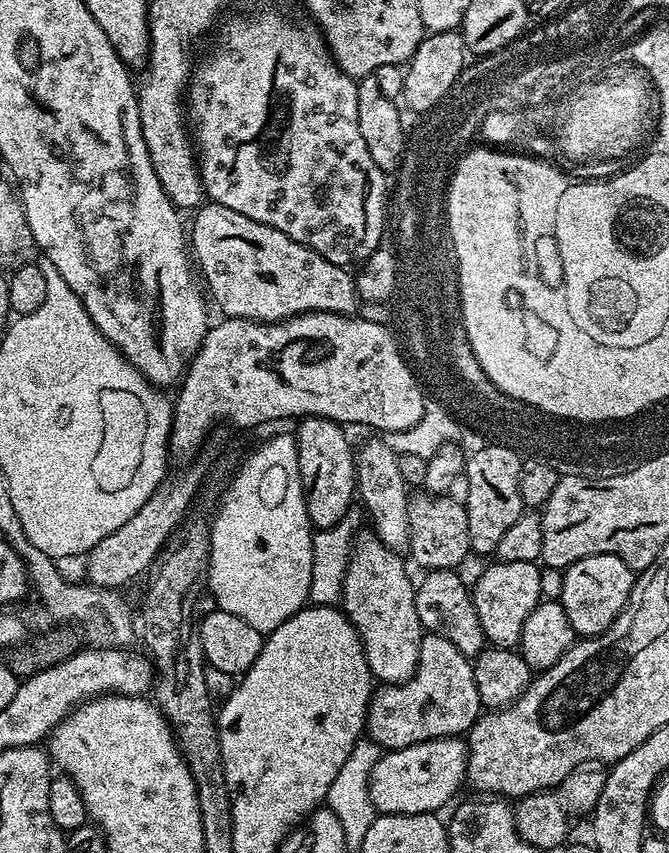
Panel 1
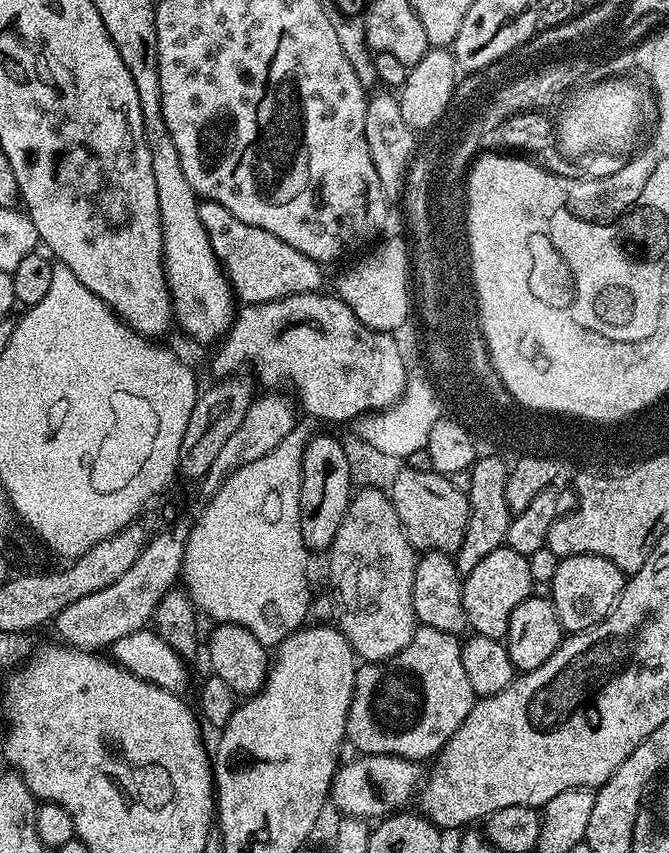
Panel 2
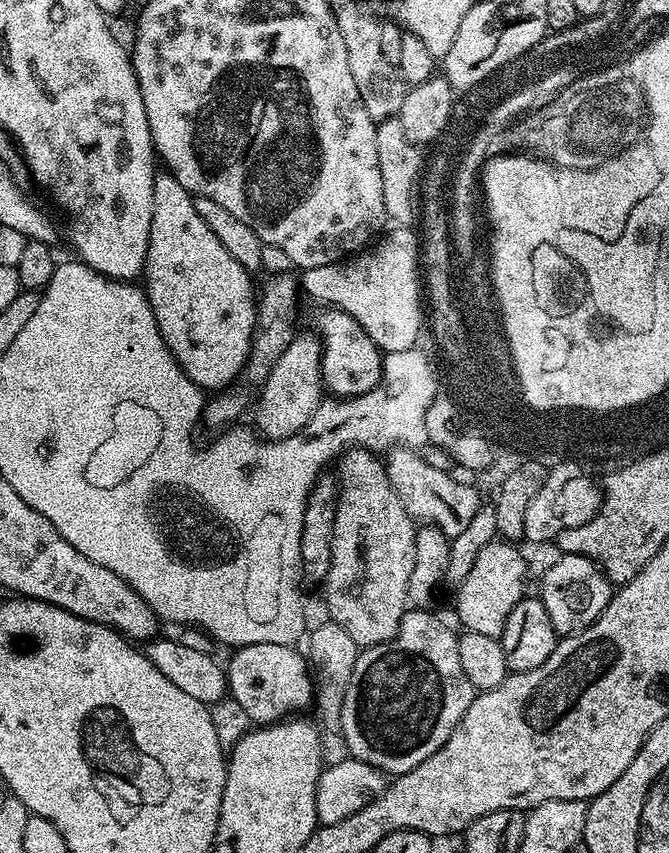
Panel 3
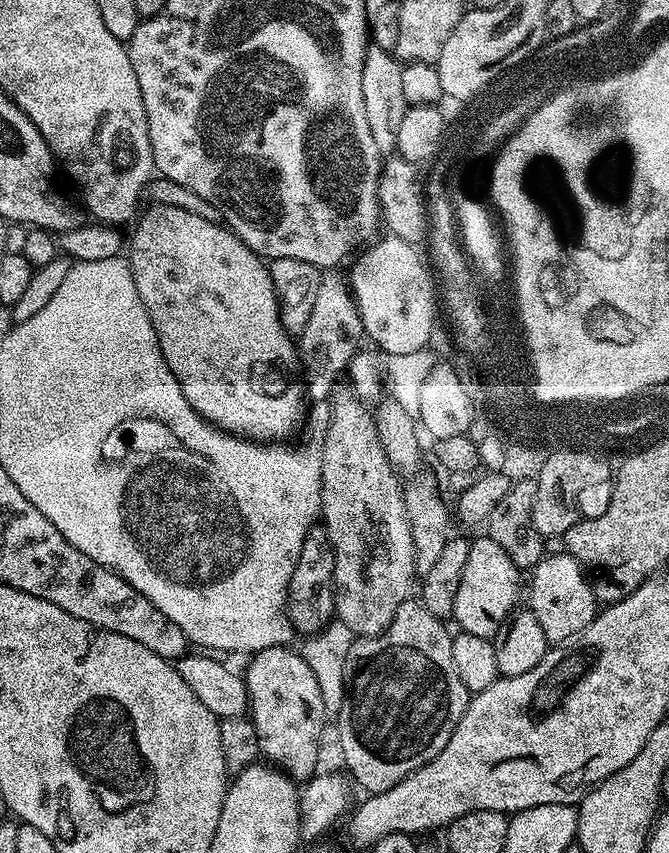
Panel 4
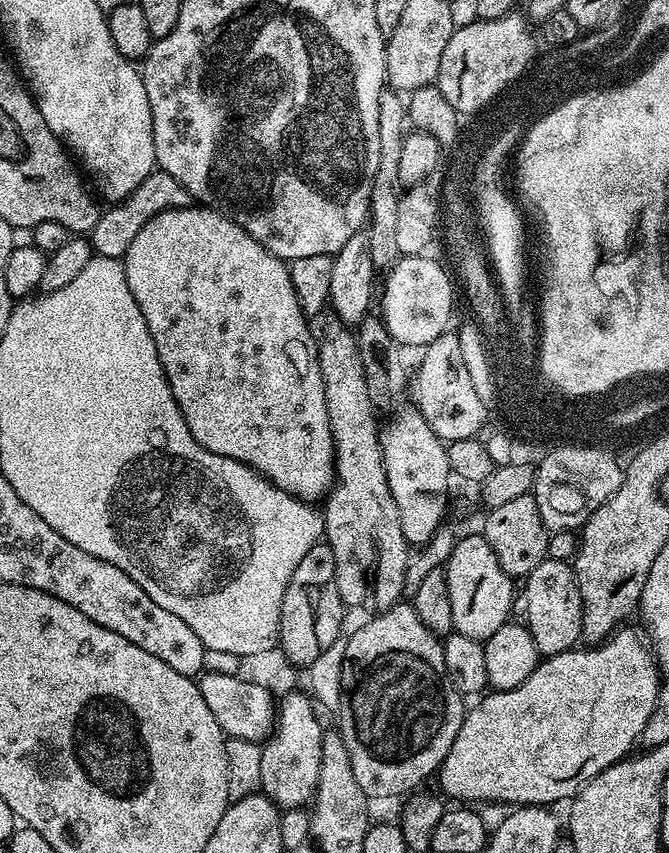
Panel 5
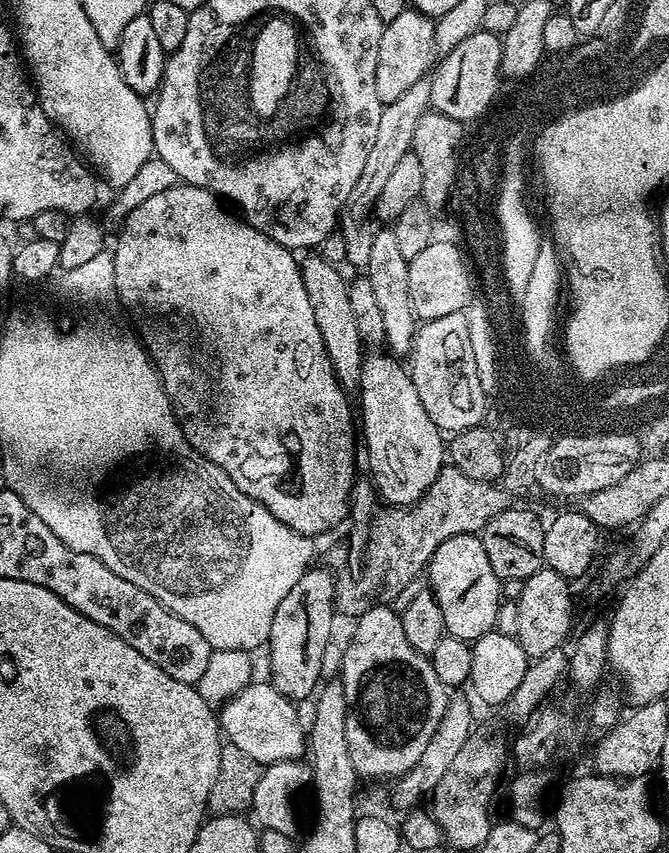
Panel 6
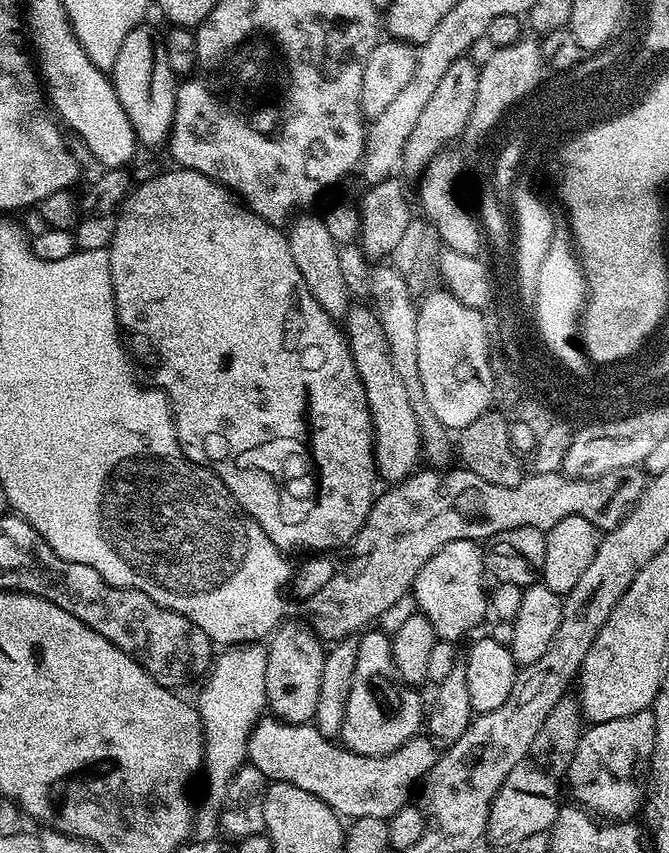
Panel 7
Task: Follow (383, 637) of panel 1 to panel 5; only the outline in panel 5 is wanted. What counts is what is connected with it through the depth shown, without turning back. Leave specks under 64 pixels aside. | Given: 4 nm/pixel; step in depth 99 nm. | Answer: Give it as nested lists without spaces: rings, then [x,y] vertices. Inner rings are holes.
[[[335,318],[329,320],[324,333],[319,333],[316,350],[316,361],[322,370],[326,412],[330,414],[332,445],[336,455],[336,478],[332,481],[331,489],[322,504],[324,536],[326,543],[334,550],[334,574],[342,602],[346,606],[362,606],[373,614],[379,614],[392,608],[404,596],[410,545],[402,534],[402,522],[398,518],[398,506],[394,506],[394,494],[390,494],[390,482],[386,482],[386,466],[380,445],[381,425],[376,424],[378,413],[370,402],[370,390],[366,390],[366,370],[362,370],[356,333]]]

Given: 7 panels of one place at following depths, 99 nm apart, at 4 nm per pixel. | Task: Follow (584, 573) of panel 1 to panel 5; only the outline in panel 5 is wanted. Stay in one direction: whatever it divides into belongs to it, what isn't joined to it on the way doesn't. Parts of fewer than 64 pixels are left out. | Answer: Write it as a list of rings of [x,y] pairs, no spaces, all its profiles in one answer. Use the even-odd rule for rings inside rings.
[[[546,558],[528,576],[523,577],[524,589],[519,589],[518,600],[524,603],[522,623],[530,630],[534,646],[538,646],[541,657],[571,652],[582,640],[582,594],[578,590],[576,573],[566,559]]]

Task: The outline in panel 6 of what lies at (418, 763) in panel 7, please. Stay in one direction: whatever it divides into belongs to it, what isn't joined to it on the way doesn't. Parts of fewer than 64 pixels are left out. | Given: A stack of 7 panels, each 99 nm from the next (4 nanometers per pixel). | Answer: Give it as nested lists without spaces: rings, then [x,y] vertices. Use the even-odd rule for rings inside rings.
[[[252,682],[228,699],[218,712],[218,719],[227,743],[238,746],[261,766],[287,760],[300,760],[306,752],[306,724],[296,713],[297,705],[282,695],[271,682]]]

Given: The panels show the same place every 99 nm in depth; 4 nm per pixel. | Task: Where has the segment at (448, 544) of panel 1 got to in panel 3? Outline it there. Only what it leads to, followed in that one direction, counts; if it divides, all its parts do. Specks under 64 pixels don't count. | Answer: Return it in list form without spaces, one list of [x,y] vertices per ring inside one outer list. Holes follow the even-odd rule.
[[[399,446],[391,449],[386,456],[386,467],[390,486],[394,486],[394,494],[398,494],[402,506],[410,513],[413,521],[421,525],[432,524],[451,538],[462,534],[462,530],[470,526],[474,514],[478,514],[482,503],[482,497],[478,494],[480,492],[476,488],[454,482],[449,471],[426,466],[426,461],[415,447]]]

